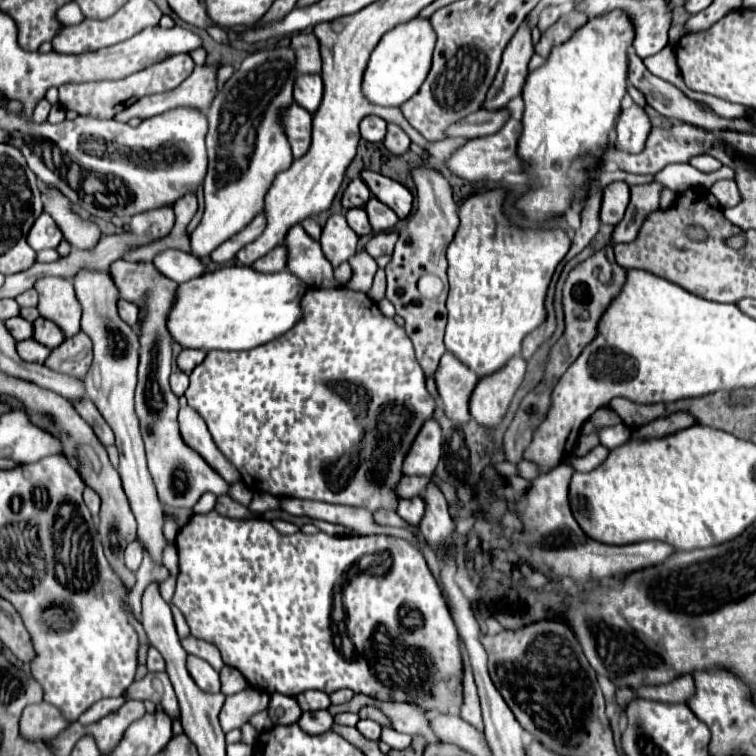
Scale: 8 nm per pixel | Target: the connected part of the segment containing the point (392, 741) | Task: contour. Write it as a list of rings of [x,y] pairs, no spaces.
[[[384,727],[382,729],[382,741],[386,741],[392,749],[406,749],[412,745],[412,735],[406,735],[406,733],[398,733],[394,729],[388,729]]]

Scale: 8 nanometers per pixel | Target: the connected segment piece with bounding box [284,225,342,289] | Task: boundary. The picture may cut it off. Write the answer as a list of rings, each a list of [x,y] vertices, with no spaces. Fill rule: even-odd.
[[[294,225],[284,243],[288,247],[288,269],[294,271],[294,275],[302,277],[306,285],[318,289],[342,287],[334,279],[334,269],[324,257],[320,243],[312,239],[302,225]]]

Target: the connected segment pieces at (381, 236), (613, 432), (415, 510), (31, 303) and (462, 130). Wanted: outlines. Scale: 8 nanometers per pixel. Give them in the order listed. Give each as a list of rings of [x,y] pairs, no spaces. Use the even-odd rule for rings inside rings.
[[[386,231],[386,233],[378,233],[370,239],[370,243],[366,245],[366,251],[376,259],[382,255],[390,255],[394,249],[394,243],[398,239],[396,231]]]
[[[618,423],[618,425],[610,425],[610,427],[602,427],[602,429],[598,430],[598,435],[604,447],[614,449],[614,447],[626,443],[632,433],[630,433],[630,429],[626,425]]]
[[[410,497],[410,499],[402,499],[398,503],[398,515],[408,521],[410,525],[420,525],[422,517],[426,513],[426,505],[422,497]]]
[[[28,289],[22,295],[18,295],[16,301],[20,307],[36,307],[38,305],[38,293],[34,289]]]
[[[478,109],[476,113],[472,113],[470,117],[464,117],[462,121],[450,125],[450,129],[446,129],[446,137],[464,137],[464,139],[474,139],[474,137],[484,137],[490,133],[496,133],[504,121],[510,117],[508,109],[502,111],[486,111],[486,109]]]

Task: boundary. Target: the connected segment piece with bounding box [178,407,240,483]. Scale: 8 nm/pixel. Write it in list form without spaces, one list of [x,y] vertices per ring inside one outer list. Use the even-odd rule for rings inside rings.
[[[192,407],[180,409],[178,423],[180,423],[180,433],[182,433],[182,439],[186,441],[186,445],[190,445],[194,451],[198,451],[208,461],[208,465],[226,479],[226,483],[240,481],[240,473],[218,451],[204,419],[198,413],[194,413]]]

